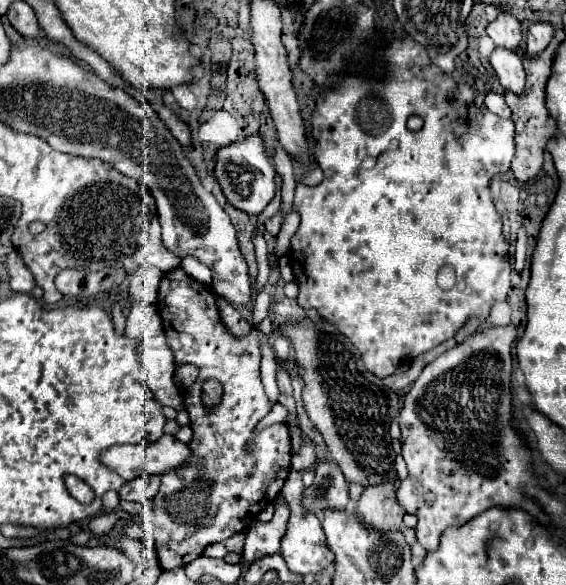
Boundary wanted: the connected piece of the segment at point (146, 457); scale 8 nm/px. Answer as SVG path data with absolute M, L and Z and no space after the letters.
M169 434L153 444L113 446L101 454L101 462L115 470L127 482L143 474L163 476L169 470L185 466L189 458L191 450L187 448L187 444L179 442L175 436Z

